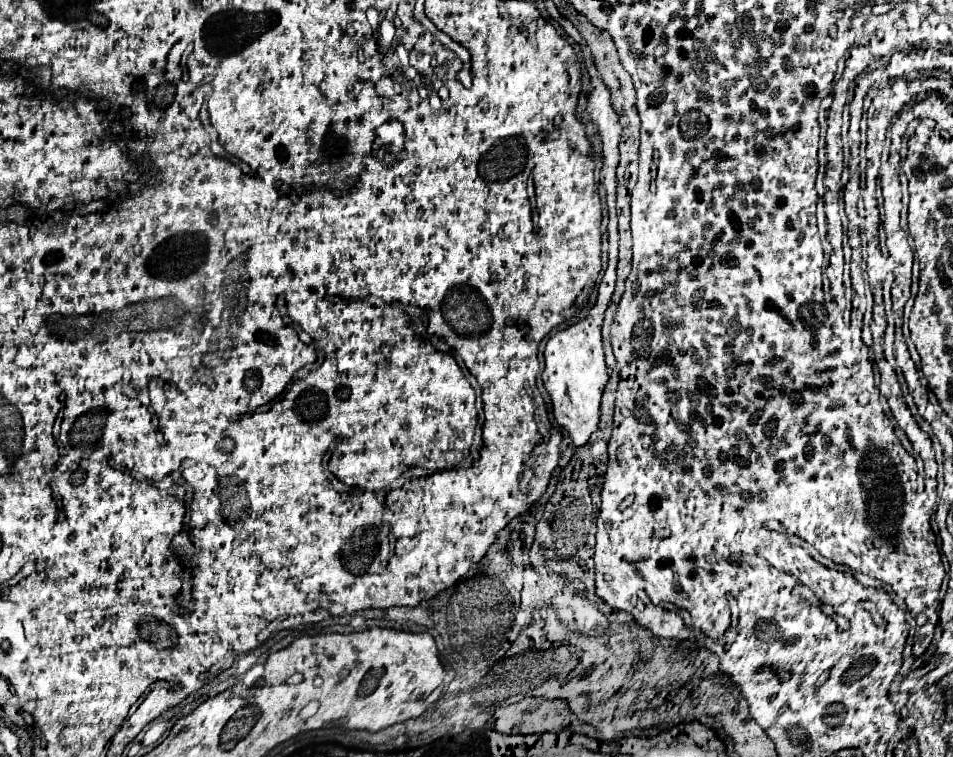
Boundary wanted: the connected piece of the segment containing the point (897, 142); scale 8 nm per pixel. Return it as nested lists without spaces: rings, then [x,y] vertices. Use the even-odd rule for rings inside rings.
[[[902,122],[892,125],[891,127],[891,148],[900,148],[902,144],[902,138],[904,136],[904,132],[906,132],[908,123]]]

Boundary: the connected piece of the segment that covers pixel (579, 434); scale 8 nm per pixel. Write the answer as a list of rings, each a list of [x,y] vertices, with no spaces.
[[[608,264],[606,274],[598,288],[596,304],[590,310],[590,314],[578,320],[576,324],[572,324],[570,330],[558,330],[548,340],[546,350],[544,350],[546,366],[542,372],[542,380],[552,398],[554,418],[564,430],[568,430],[576,446],[584,446],[590,434],[598,430],[598,422],[600,422],[600,398],[602,398],[604,386],[608,384],[600,328],[602,328],[606,306],[614,292],[614,280],[616,280],[616,264]]]

